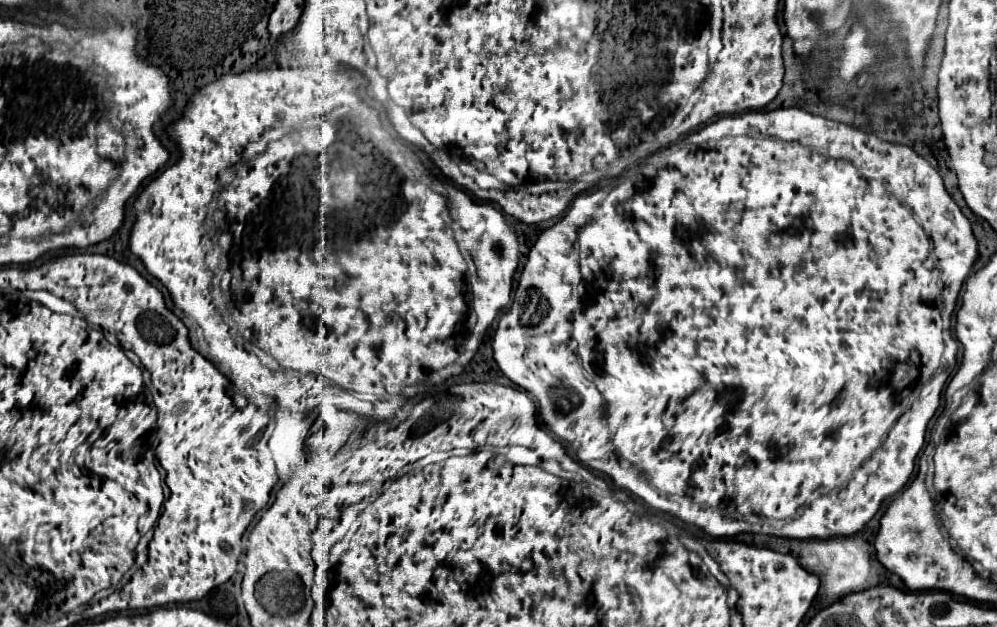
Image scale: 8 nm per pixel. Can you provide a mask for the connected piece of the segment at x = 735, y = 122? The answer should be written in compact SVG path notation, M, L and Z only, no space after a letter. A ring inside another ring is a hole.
M790 107L763 113L753 111L735 119L721 117L719 121L687 135L681 143L659 149L635 167L627 169L609 185L607 195L605 191L607 189L599 189L589 195L579 195L565 217L545 229L531 247L517 281L513 303L499 319L493 337L493 357L499 369L517 387L531 393L547 427L561 441L569 443L583 465L609 475L619 489L627 489L641 497L651 509L697 525L713 537L731 539L739 533L769 535L769 531L773 531L777 537L827 539L863 531L881 509L881 503L897 495L909 481L915 469L915 459L925 443L927 423L939 407L943 385L957 366L959 344L951 333L951 315L959 289L977 259L978 247L971 221L945 191L941 175L907 145L883 141L845 123L829 121L805 109ZM617 453L633 467L625 467L625 463L617 459ZM657 465L659 481L661 477L667 477L667 483L673 487L679 477L681 483L689 483L689 499L661 495L641 475L641 471L649 473L653 467L657 469Z

